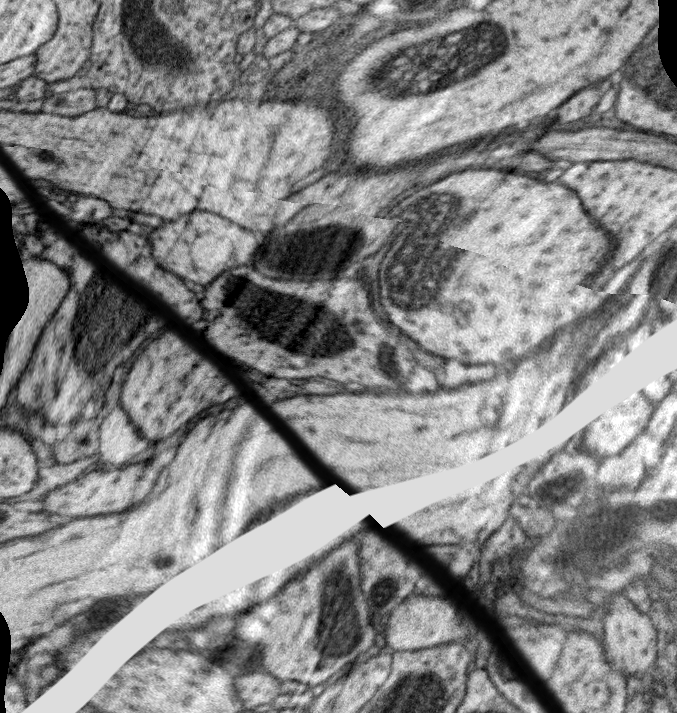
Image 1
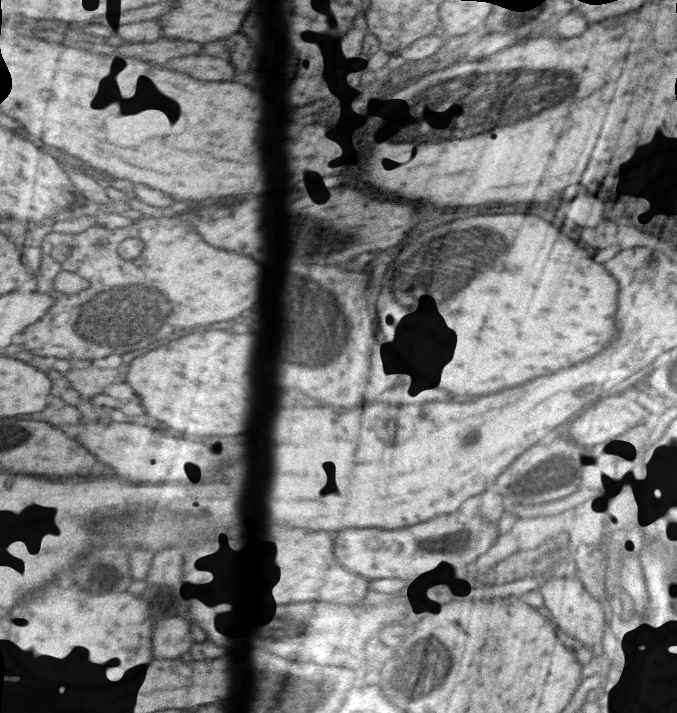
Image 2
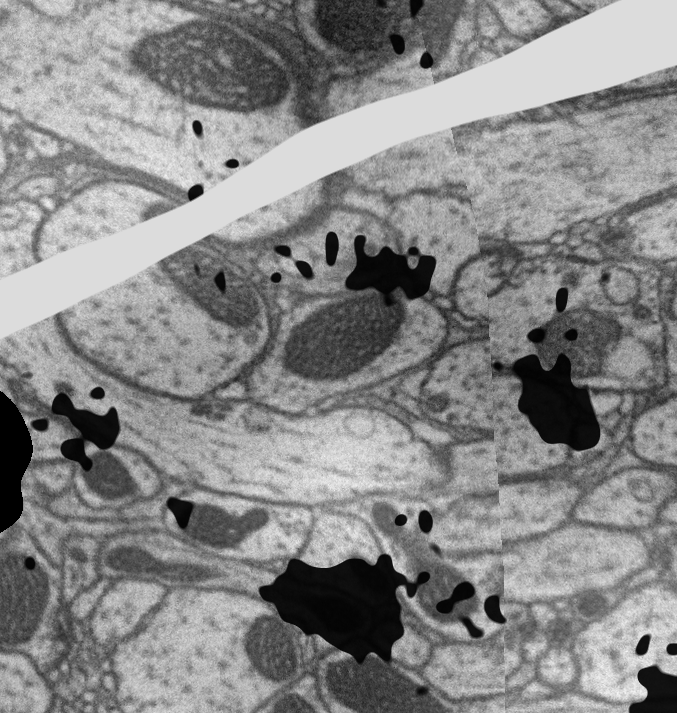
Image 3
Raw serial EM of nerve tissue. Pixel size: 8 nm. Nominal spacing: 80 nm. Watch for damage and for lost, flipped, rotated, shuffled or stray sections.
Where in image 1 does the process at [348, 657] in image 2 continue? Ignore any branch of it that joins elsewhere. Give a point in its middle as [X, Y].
[417, 623]

